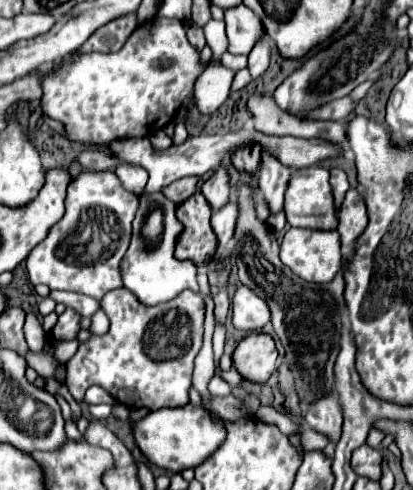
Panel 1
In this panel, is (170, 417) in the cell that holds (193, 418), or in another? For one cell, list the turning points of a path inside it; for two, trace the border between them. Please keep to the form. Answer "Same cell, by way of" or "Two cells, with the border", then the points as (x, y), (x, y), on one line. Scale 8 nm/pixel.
Same cell, by way of (182, 419)

